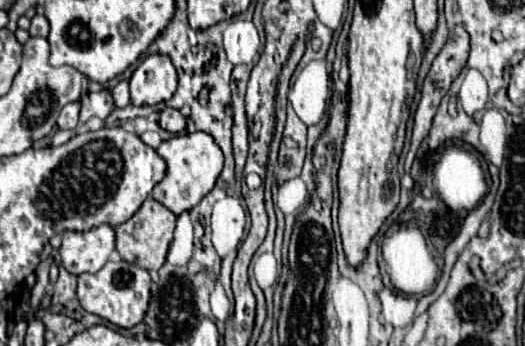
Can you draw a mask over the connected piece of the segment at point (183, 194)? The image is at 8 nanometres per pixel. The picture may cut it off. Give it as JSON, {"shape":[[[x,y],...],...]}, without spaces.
{"shape":[[[194,132],[194,134],[178,134],[170,140],[162,142],[156,150],[166,160],[166,176],[154,186],[152,198],[166,206],[170,212],[180,216],[186,210],[192,210],[216,184],[218,174],[222,172],[222,150],[216,146],[214,138],[206,132]]]}

